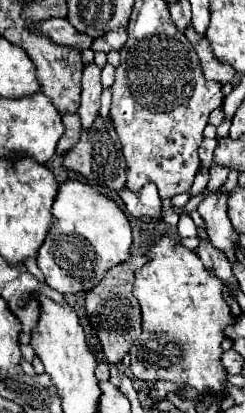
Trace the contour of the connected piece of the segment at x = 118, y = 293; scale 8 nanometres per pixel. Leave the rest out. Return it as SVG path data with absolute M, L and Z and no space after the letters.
M145 254L131 256L129 260L125 260L125 264L117 264L111 270L107 270L103 280L93 290L87 292L85 314L89 318L89 324L97 330L103 354L109 364L119 364L123 360L123 356L131 350L131 346L135 344L139 334L143 332L141 306L139 306L137 298L133 296L133 280L135 280L135 272L139 268L143 268L147 262L149 262L149 258Z

